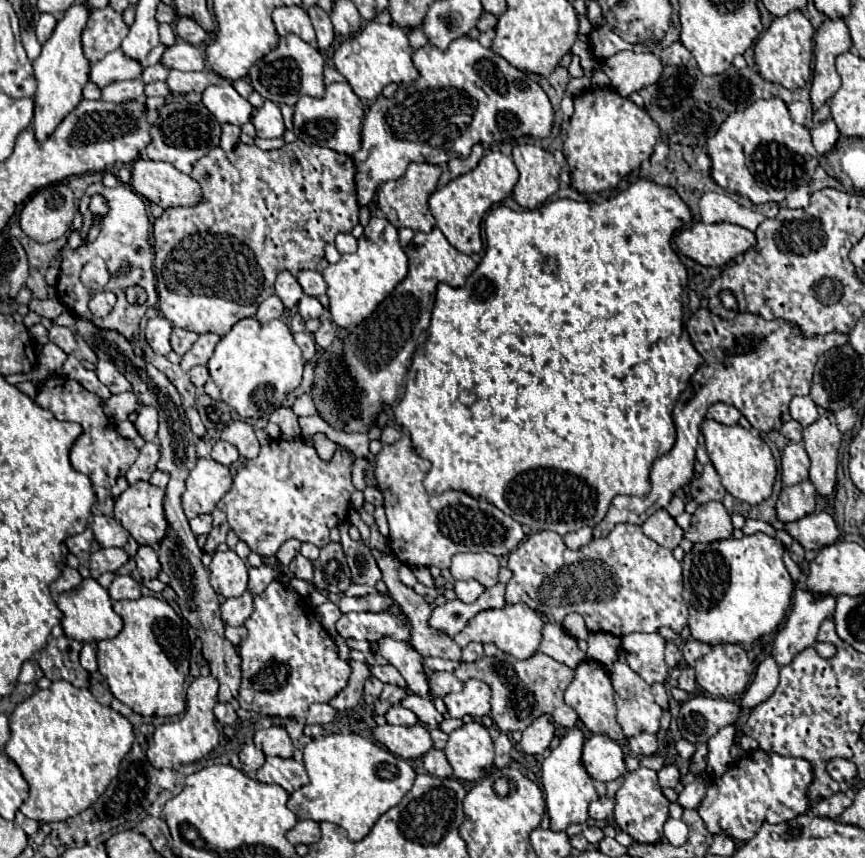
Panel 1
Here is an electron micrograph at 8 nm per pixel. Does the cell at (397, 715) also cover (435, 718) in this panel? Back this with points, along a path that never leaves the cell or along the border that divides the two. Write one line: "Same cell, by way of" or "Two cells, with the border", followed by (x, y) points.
Two cells, with the border (401, 705), (405, 709), (409, 709), (409, 711), (415, 713), (417, 719), (419, 719), (419, 722)

